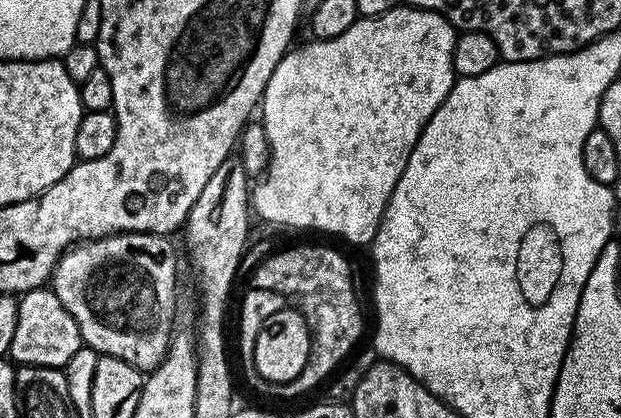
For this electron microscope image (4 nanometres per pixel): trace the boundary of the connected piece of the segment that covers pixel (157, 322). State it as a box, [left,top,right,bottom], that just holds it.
[50,233,176,371]

